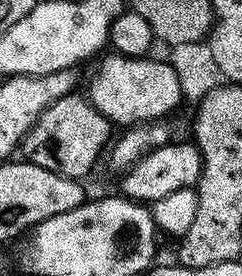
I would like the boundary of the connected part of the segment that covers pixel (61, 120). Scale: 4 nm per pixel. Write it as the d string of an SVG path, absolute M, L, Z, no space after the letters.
M54 101L39 115L29 132L23 137L21 150L24 149L25 158L38 166L56 170L66 177L75 176L74 169L86 170L90 159L94 158L102 149L106 141L107 118L99 113L93 105L83 103L75 109L65 107L66 103Z

